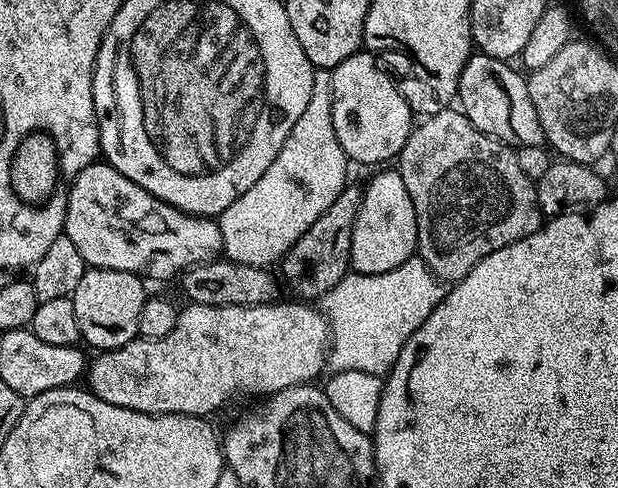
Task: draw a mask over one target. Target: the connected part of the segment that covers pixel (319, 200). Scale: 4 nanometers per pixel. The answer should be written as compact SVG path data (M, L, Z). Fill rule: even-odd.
M316 70L314 76L314 92L310 92L310 100L302 116L298 116L298 124L290 128L290 136L286 136L286 144L282 144L278 156L274 156L274 164L258 176L252 187L246 188L230 208L218 215L220 231L222 232L222 254L227 261L251 266L271 267L271 262L279 263L287 254L288 249L338 200L344 191L348 178L350 159L342 152L342 144L338 144L338 135L334 133L334 112L332 111L332 72L331 70Z

